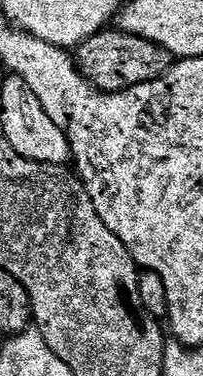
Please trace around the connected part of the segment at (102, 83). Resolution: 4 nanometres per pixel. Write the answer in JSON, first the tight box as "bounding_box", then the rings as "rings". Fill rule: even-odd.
{"bounding_box":[75,29,175,91],"rings":[[[106,29],[83,41],[75,49],[75,62],[86,81],[98,87],[100,91],[126,91],[138,87],[141,83],[150,83],[163,77],[173,66],[175,56],[167,49],[155,45],[155,41],[135,37],[135,33]]]}

